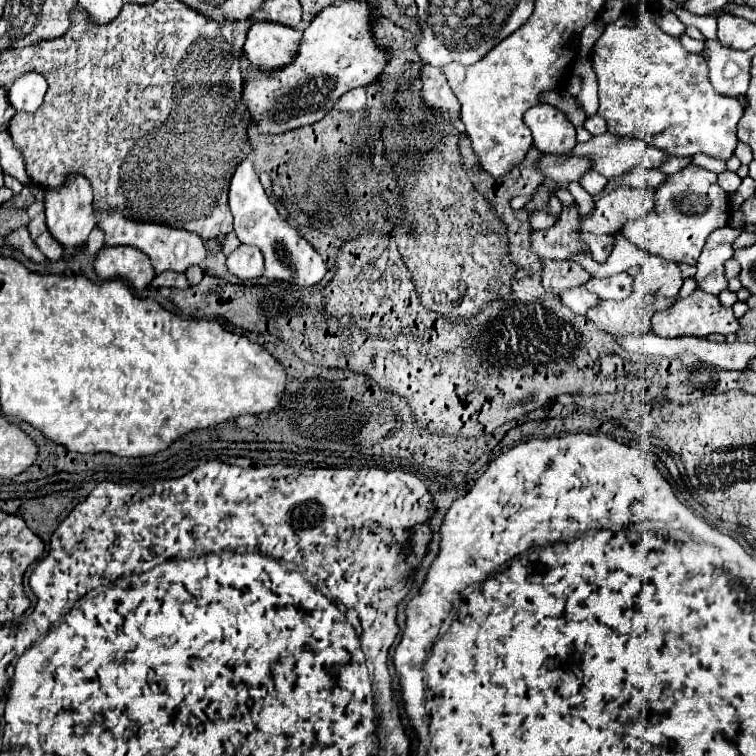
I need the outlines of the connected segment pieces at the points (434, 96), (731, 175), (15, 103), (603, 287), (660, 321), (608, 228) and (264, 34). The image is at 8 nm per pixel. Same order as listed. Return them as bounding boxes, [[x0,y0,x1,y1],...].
[[421,64,459,116],[719,170,741,192],[7,70,47,112],[581,272,633,300],[651,290,739,338],[579,188,653,234],[243,20,301,70]]

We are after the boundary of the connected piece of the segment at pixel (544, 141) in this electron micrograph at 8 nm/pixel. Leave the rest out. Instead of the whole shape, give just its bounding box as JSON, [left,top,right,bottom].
[525,104,575,154]

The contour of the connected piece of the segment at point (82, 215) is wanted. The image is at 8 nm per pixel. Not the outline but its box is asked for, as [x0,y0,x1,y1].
[45,176,97,248]

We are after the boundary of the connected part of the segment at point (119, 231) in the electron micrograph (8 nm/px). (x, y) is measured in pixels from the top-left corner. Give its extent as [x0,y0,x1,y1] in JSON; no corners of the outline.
[99,212,205,274]

